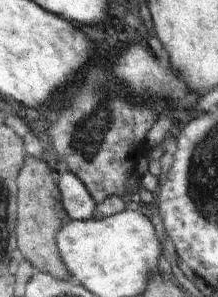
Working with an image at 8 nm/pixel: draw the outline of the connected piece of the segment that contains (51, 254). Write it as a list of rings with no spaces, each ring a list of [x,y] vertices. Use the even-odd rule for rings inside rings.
[[[30,156],[20,170],[20,220],[17,221],[17,242],[21,259],[26,261],[38,272],[51,274],[53,278],[65,280],[69,278],[69,269],[61,258],[59,243],[56,237],[61,229],[70,221],[67,211],[61,203],[57,183],[53,179],[51,169],[43,163],[43,159]]]

